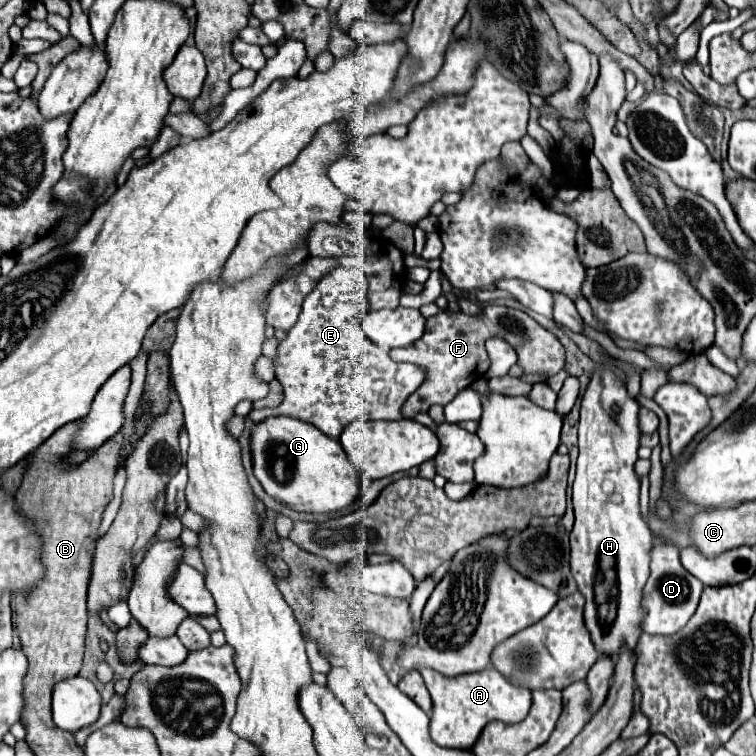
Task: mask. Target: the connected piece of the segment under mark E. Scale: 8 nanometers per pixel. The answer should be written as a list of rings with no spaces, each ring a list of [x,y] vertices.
[[[337,267],[333,269],[333,273],[325,275],[303,301],[303,311],[297,319],[297,325],[279,343],[277,355],[273,359],[275,377],[281,381],[285,389],[285,403],[281,403],[275,409],[251,411],[249,413],[251,421],[261,423],[267,417],[285,415],[285,417],[311,423],[317,429],[321,429],[325,435],[337,439],[351,421],[359,417],[369,417],[371,413],[375,413],[375,419],[385,419],[385,421],[403,419],[401,407],[407,401],[407,397],[421,385],[425,373],[417,365],[395,363],[387,351],[379,349],[375,343],[369,341],[369,337],[363,333],[361,323],[359,323],[359,315],[367,313],[367,309],[369,309],[367,279],[361,271]]]

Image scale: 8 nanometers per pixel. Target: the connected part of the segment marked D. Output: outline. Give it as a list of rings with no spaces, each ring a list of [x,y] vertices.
[[[675,545],[655,547],[651,551],[651,577],[643,591],[643,605],[647,609],[643,631],[651,635],[677,633],[683,625],[687,625],[687,621],[695,613],[701,591],[703,591],[703,585],[699,585],[699,581],[695,581],[695,577],[691,577],[691,573],[683,569],[679,561],[679,549]]]

